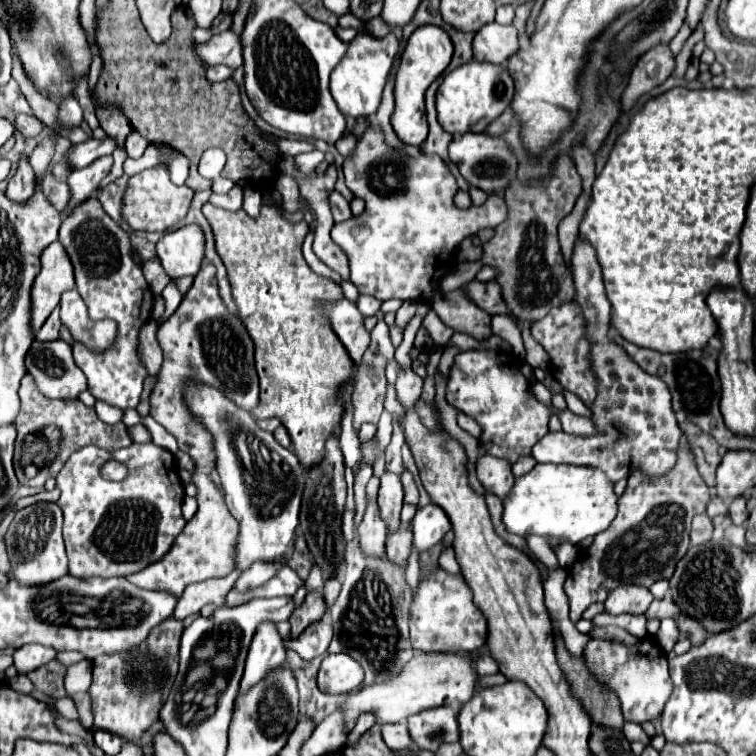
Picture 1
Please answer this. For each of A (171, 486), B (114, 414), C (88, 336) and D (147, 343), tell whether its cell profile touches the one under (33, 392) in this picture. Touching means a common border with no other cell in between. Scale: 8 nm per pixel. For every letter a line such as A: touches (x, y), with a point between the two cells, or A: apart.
A: touches (96, 447)
B: touches (104, 421)
C: apart
D: apart

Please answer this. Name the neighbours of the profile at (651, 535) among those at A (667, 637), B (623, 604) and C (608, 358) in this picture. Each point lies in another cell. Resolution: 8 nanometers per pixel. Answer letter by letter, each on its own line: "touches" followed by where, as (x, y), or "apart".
A: apart
B: touches (625, 584)
C: touches (663, 473)

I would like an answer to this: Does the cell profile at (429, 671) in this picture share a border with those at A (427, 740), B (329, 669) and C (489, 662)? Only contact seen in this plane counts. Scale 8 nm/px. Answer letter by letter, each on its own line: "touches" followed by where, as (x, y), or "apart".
A: touches (429, 709)
B: touches (355, 691)
C: touches (475, 666)

